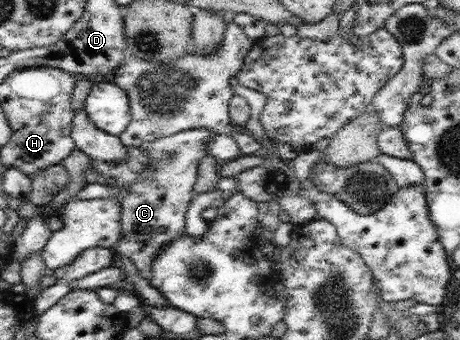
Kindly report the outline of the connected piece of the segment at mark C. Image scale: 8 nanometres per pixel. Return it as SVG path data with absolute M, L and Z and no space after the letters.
M190 129L157 138L142 146L149 156L151 175L134 181L121 204L121 235L114 249L117 256L126 256L137 266L140 276L149 280L157 252L185 232L185 214L194 197L197 165L207 155L207 144L217 132Z

